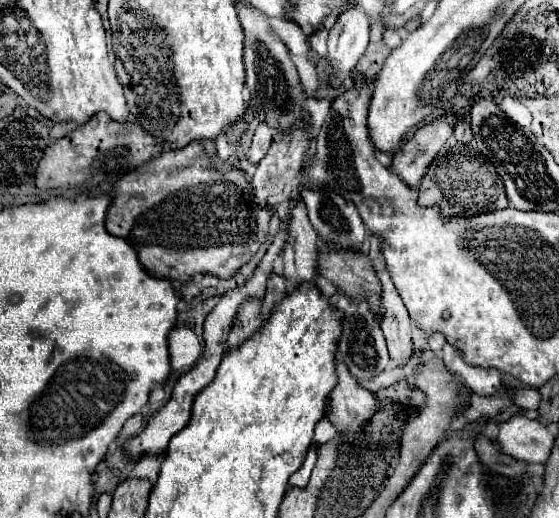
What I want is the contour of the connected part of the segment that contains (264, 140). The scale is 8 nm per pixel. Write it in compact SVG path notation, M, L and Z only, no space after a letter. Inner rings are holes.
M260 122L256 132L254 132L248 156L246 156L250 166L256 166L266 156L268 148L270 148L270 142L272 142L272 136L274 136L274 128L268 128L264 122Z

